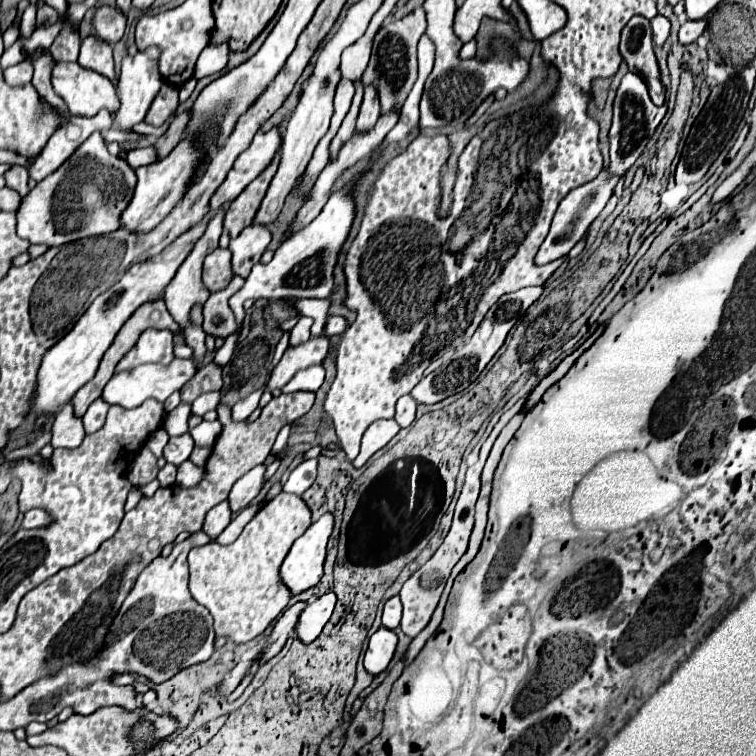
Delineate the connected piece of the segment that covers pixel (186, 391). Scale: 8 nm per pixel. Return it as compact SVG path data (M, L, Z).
M214 361L198 369L198 375L180 391L181 400L192 404L199 395L211 391L220 391L222 388L222 367Z

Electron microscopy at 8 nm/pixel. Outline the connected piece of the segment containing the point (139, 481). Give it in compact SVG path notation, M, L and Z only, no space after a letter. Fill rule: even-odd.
M142 449L134 457L134 463L130 465L130 483L132 485L146 485L146 483L154 481L156 475L158 475L156 457L152 455L150 449Z

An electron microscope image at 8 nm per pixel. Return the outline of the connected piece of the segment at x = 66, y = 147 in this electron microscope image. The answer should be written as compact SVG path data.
M40 97L40 107L44 109L44 113L56 113L60 117L60 127L50 135L46 147L36 157L32 157L28 175L34 181L42 181L50 173L54 173L66 161L66 157L74 153L74 147L78 147L92 131L110 127L110 113L106 111L98 111L94 117L64 115L44 97Z

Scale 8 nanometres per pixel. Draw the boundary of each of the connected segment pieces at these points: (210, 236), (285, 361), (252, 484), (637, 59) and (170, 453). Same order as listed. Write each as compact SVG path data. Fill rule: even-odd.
M226 205L220 207L220 209L216 209L216 211L212 213L212 219L208 221L208 227L206 227L204 235L194 243L190 255L184 259L184 263L180 265L180 269L178 269L176 275L174 275L174 279L170 281L170 285L168 285L166 291L164 291L166 307L168 307L170 315L174 317L174 321L184 329L186 343L188 343L190 347L194 347L194 355L192 355L192 359L194 359L196 363L202 359L202 355L204 355L204 351L206 351L206 347L204 347L206 333L202 331L202 327L198 327L198 325L194 325L194 323L190 321L190 309L192 309L196 303L204 303L204 301L208 299L208 295L210 295L210 293L206 291L206 287L202 285L202 281L200 281L200 275L202 275L202 261L204 261L204 257L206 257L210 251L214 251L214 249L218 247L218 239L220 239L220 235L222 235L224 213L226 213Z
M320 335L320 337L312 337L302 345L296 347L288 347L282 355L282 359L278 361L278 365L274 367L272 375L267 384L269 391L274 389L282 389L298 371L308 369L312 365L320 365L330 349L330 341L328 337Z
M258 465L252 471L248 471L242 479L238 479L238 483L234 483L228 497L234 513L244 509L260 493L260 489L264 487L264 473L266 473L266 465Z
M634 15L626 23L626 27L622 29L620 53L626 59L628 69L638 71L638 75L642 75L642 79L646 79L650 99L654 99L654 105L664 105L666 87L660 79L660 67L658 67L658 61L654 55L650 19L646 19L642 15Z
M184 433L184 435L178 435L178 437L170 437L168 445L164 447L164 459L168 463L174 463L174 465L180 465L182 461L186 461L190 457L194 449L194 439L190 433Z

